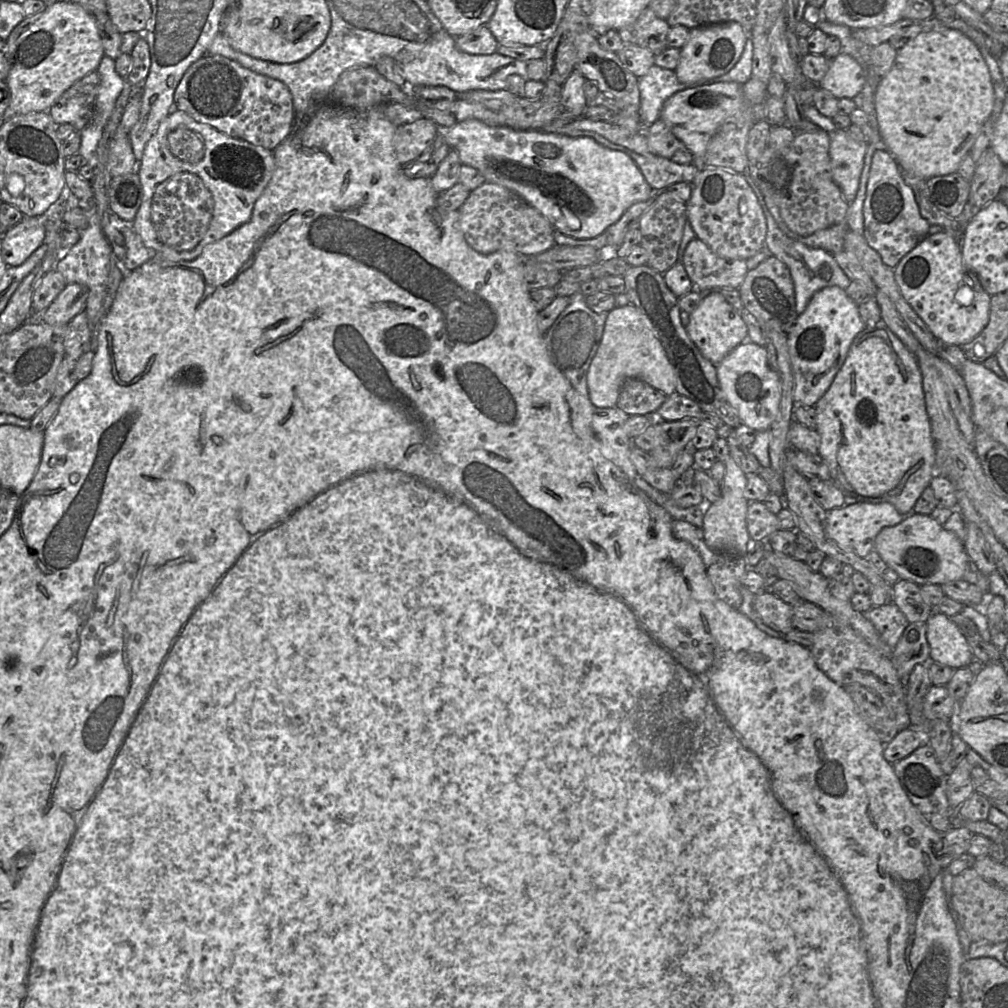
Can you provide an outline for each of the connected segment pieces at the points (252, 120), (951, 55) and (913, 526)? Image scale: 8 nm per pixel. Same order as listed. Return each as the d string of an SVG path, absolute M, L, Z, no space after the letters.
M205 54L184 73L174 92L173 109L233 138L274 151L292 132L292 95L279 80L253 72L221 55Z
M936 29L923 32L916 37L908 39L906 44L897 50L895 62L887 75L882 77L874 92L874 106L880 137L885 149L896 160L901 170L929 179L936 176L944 176L957 172L962 159L970 153L977 136L986 120L993 111L995 92L987 63L977 45L966 35L955 29Z
M915 512L906 515L895 526L884 527L875 538L874 550L896 571L900 579L910 580L918 585L942 585L961 580L973 568L961 539L931 516Z

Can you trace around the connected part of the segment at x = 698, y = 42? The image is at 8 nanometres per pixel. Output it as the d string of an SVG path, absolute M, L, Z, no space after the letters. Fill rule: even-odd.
M737 22L717 23L690 29L686 43L680 49L678 65L674 70L677 79L684 85L692 85L724 75L740 59L748 33Z

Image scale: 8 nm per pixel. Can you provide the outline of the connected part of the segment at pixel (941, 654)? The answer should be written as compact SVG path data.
M934 611L926 627L931 661L956 670L967 667L975 659L965 636L947 615Z

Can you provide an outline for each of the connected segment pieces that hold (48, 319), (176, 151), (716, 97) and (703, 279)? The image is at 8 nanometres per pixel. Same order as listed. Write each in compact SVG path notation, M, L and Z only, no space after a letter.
M66 284L39 320L52 326L66 325L78 313L84 311L87 297L88 289L84 285Z
M178 127L168 134L171 153L180 160L195 163L204 156L204 141L196 132Z
M721 82L688 87L669 97L663 104L660 119L692 153L693 164L698 172L706 168L704 157L712 136L726 122L759 122L766 119L765 102L751 104L744 95L742 84Z
M698 238L687 245L682 264L701 293L720 288L739 289L748 273L745 260L720 257Z

